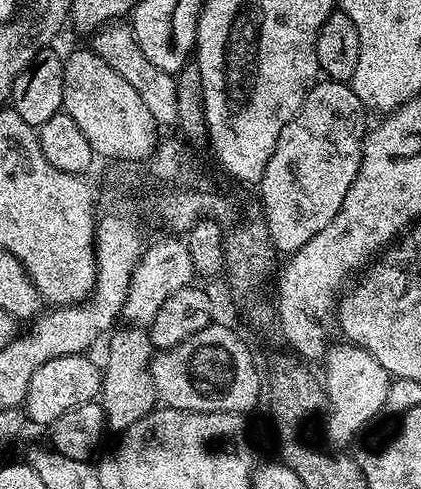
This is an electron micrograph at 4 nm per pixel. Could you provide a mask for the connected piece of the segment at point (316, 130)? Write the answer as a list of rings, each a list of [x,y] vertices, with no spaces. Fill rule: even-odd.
[[[321,78],[303,98],[295,118],[283,126],[259,181],[259,203],[265,213],[269,237],[278,253],[292,254],[307,246],[307,242],[311,242],[311,238],[339,214],[339,206],[343,206],[343,198],[347,198],[347,190],[351,190],[351,182],[355,182],[355,174],[359,174],[361,141],[367,132],[365,115],[365,105],[348,83]]]

